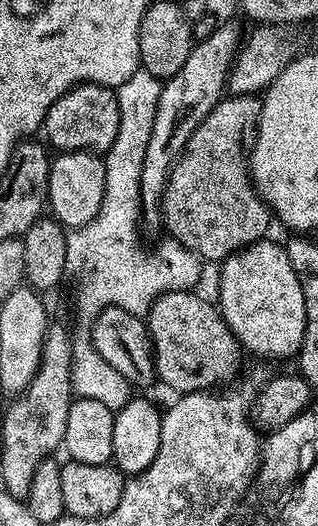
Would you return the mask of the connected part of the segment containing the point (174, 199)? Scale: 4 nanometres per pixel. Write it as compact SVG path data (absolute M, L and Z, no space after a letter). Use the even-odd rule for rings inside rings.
M226 95L216 108L196 127L192 139L188 139L186 151L174 164L166 190L162 196L162 225L169 236L185 249L192 251L203 262L221 263L242 249L263 240L270 229L272 210L254 188L250 176L250 151L258 131L262 110L261 100L254 95Z

